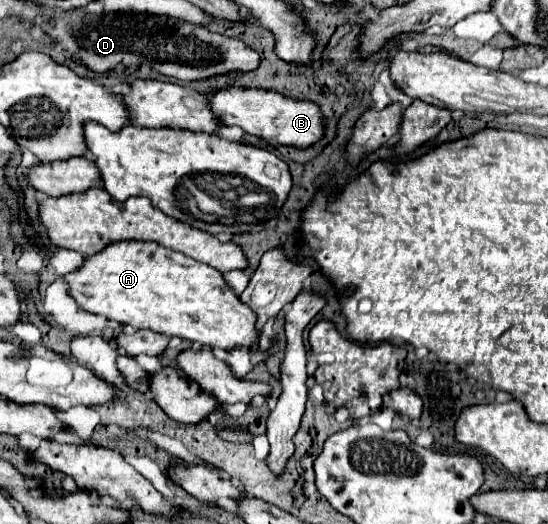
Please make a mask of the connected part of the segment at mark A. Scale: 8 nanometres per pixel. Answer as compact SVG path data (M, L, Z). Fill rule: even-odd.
M144 241L112 243L102 253L96 253L96 257L86 257L84 267L64 275L64 279L70 283L70 293L80 309L130 325L134 329L150 329L164 335L176 335L224 351L232 351L236 347L254 349L260 345L260 331L256 331L256 313L248 305L244 305L238 295L234 295L222 273L168 247Z

